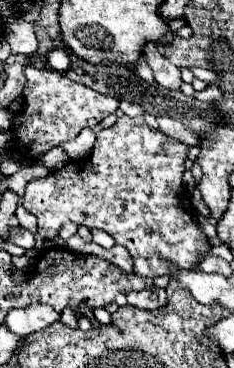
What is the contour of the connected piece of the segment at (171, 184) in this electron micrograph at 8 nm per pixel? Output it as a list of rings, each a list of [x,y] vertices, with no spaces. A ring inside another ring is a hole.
[[[118,117],[118,121],[98,133],[96,145],[90,157],[72,161],[60,171],[54,171],[42,179],[32,179],[22,195],[22,205],[26,211],[34,213],[38,219],[38,233],[44,239],[58,235],[60,227],[68,221],[76,225],[86,225],[88,229],[102,229],[114,237],[114,241],[126,247],[134,259],[134,273],[142,277],[168,275],[166,265],[176,265],[180,269],[194,269],[204,253],[212,249],[206,233],[196,225],[192,209],[188,209],[186,189],[182,185],[184,161],[188,155],[188,145],[166,137],[160,131],[150,129],[142,117]]]

